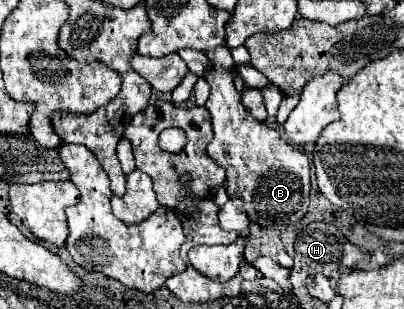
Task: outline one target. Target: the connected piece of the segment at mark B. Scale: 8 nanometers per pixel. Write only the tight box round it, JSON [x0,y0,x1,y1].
[205,43,309,227]

